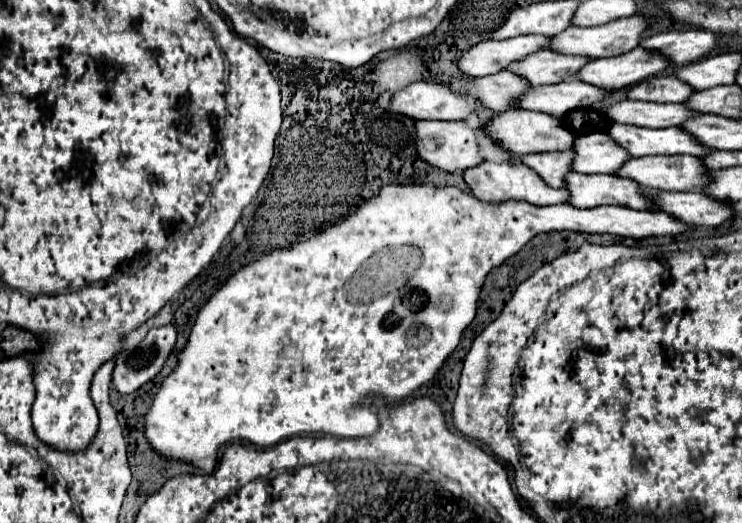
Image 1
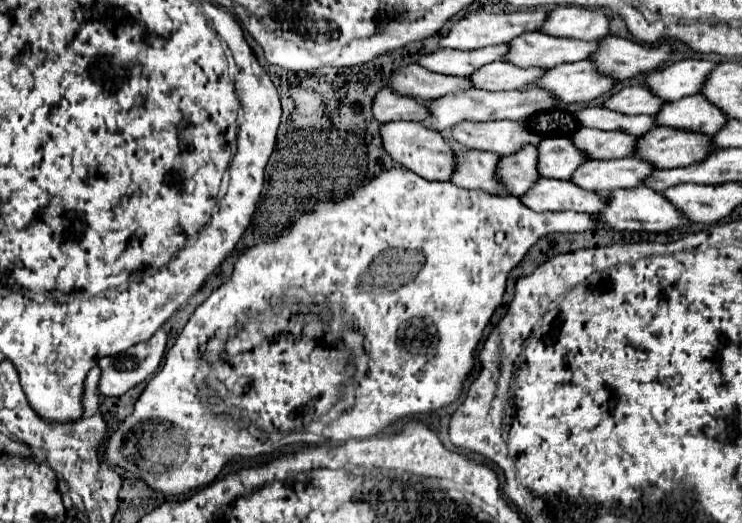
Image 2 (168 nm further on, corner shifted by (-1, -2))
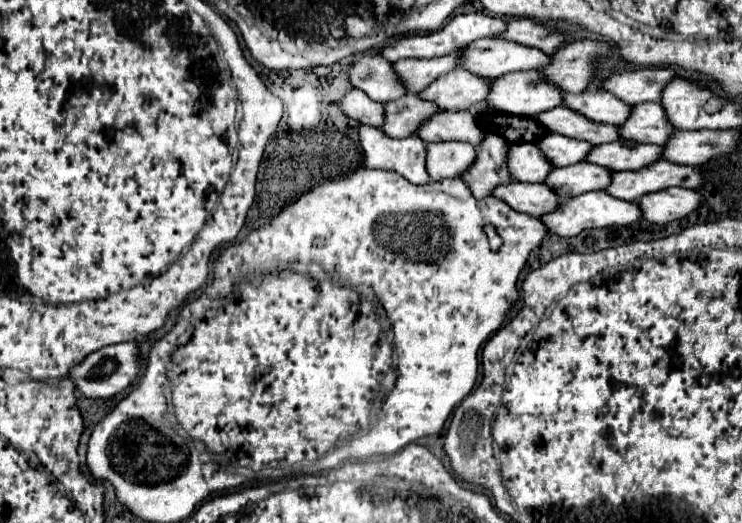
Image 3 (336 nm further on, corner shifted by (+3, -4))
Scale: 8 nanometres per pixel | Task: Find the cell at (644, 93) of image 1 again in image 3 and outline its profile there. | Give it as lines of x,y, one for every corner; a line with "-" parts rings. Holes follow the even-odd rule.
604,89
584,91
580,95
566,93
564,105
572,107
574,111
580,111
582,115
588,115
588,119
598,121
598,123
622,125
632,115
632,105
624,103
622,99
614,97
612,93

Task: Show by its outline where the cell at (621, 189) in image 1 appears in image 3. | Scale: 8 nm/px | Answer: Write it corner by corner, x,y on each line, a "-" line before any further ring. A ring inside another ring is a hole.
512,181
510,185
496,187
492,195
506,201
514,211
528,213
534,217
544,217
560,207
558,195
546,183

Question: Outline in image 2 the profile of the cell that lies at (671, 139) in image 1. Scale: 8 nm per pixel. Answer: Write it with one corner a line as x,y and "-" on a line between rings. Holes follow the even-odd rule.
578,129
570,135
576,149
584,149
588,159
618,159
630,157
632,147
636,145
638,137
620,131
600,131
600,129

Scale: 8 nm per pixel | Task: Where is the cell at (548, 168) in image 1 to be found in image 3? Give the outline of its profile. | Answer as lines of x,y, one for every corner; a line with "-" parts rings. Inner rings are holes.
488,133
484,143
476,149
476,167
472,167
468,179
464,179
476,199
484,199
492,195
496,187
512,183
508,171
508,147
504,137

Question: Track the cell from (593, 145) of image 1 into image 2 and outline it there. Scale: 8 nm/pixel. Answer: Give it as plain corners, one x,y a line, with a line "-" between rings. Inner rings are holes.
546,137
538,149
538,173
540,177
568,179
586,157
572,145
568,137

